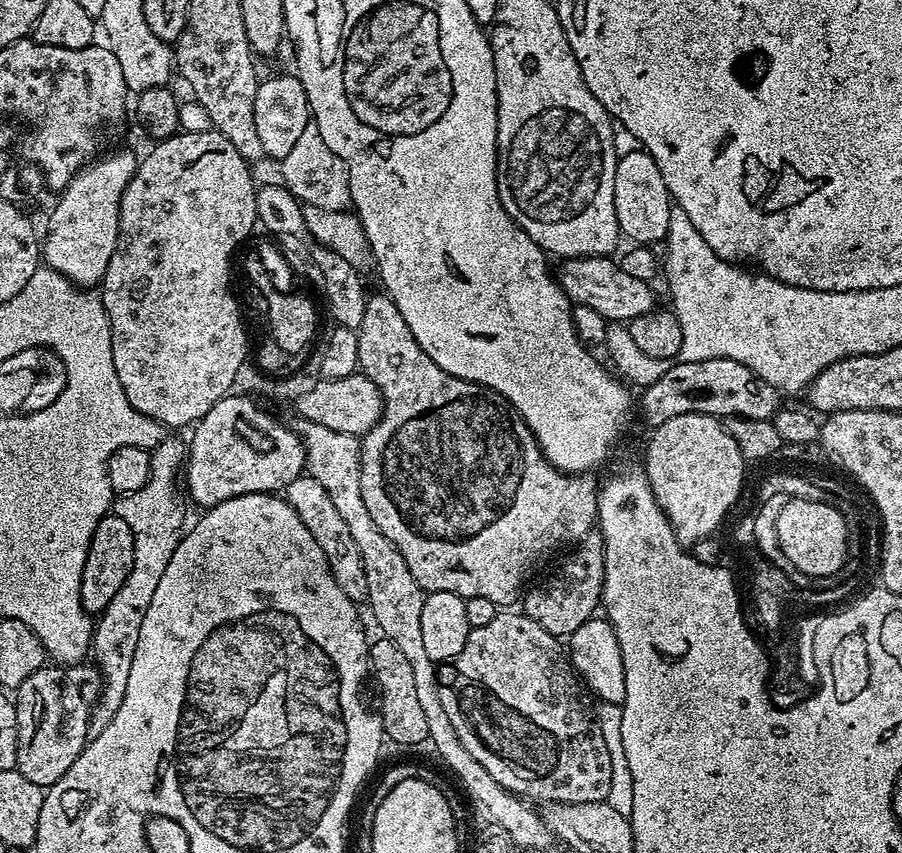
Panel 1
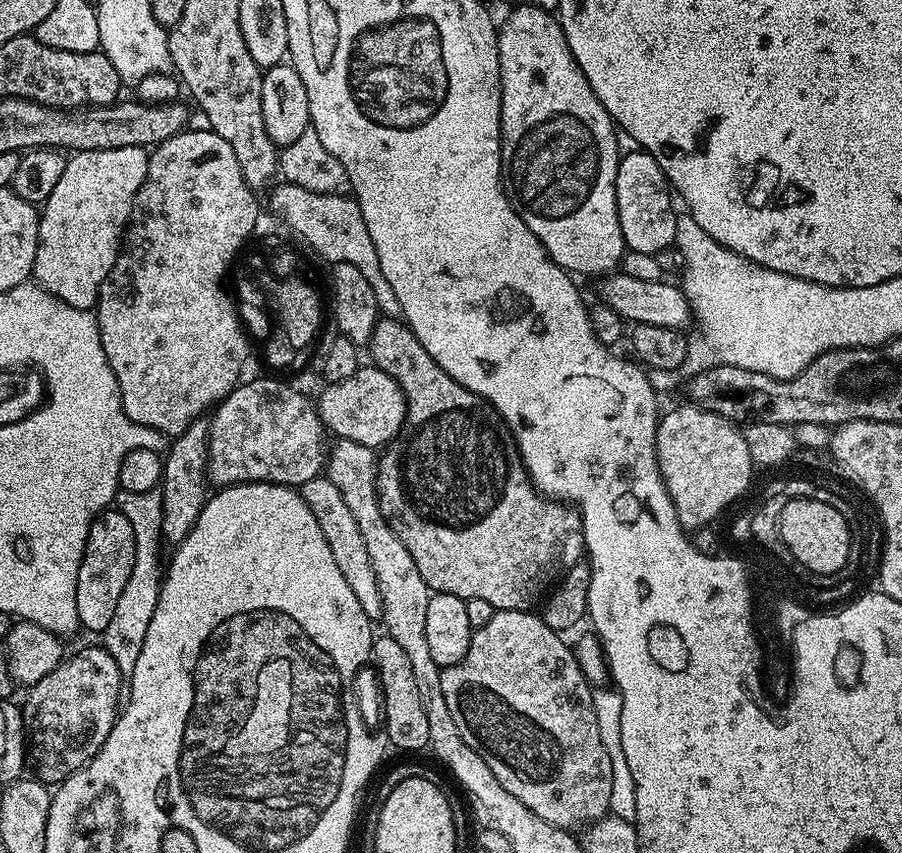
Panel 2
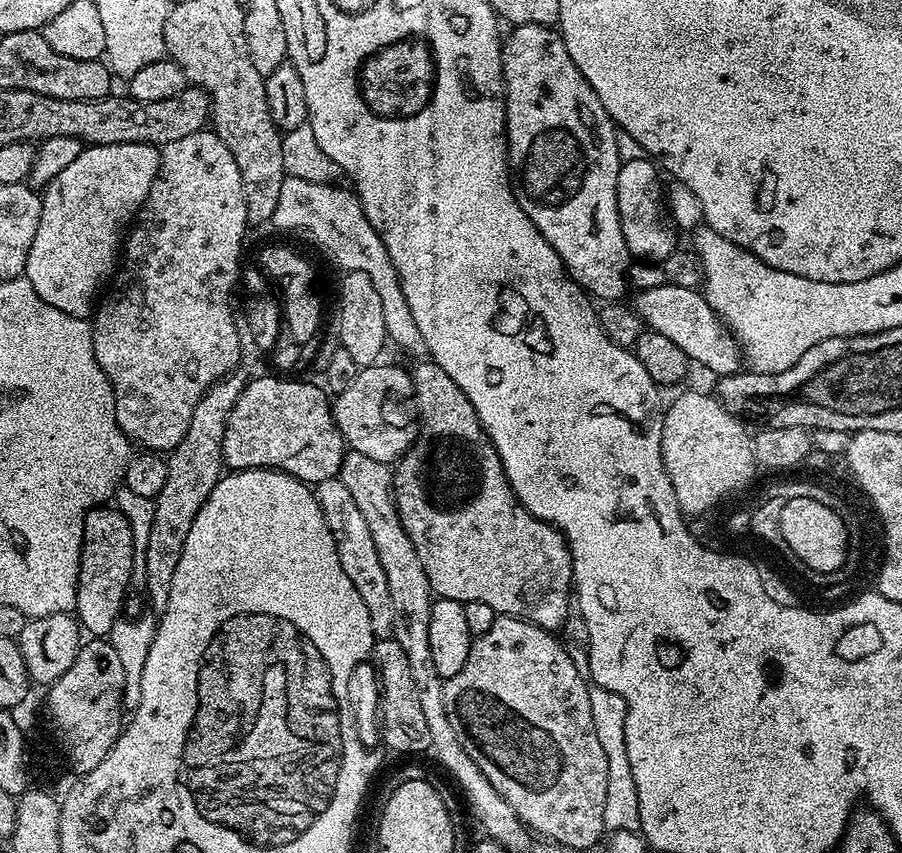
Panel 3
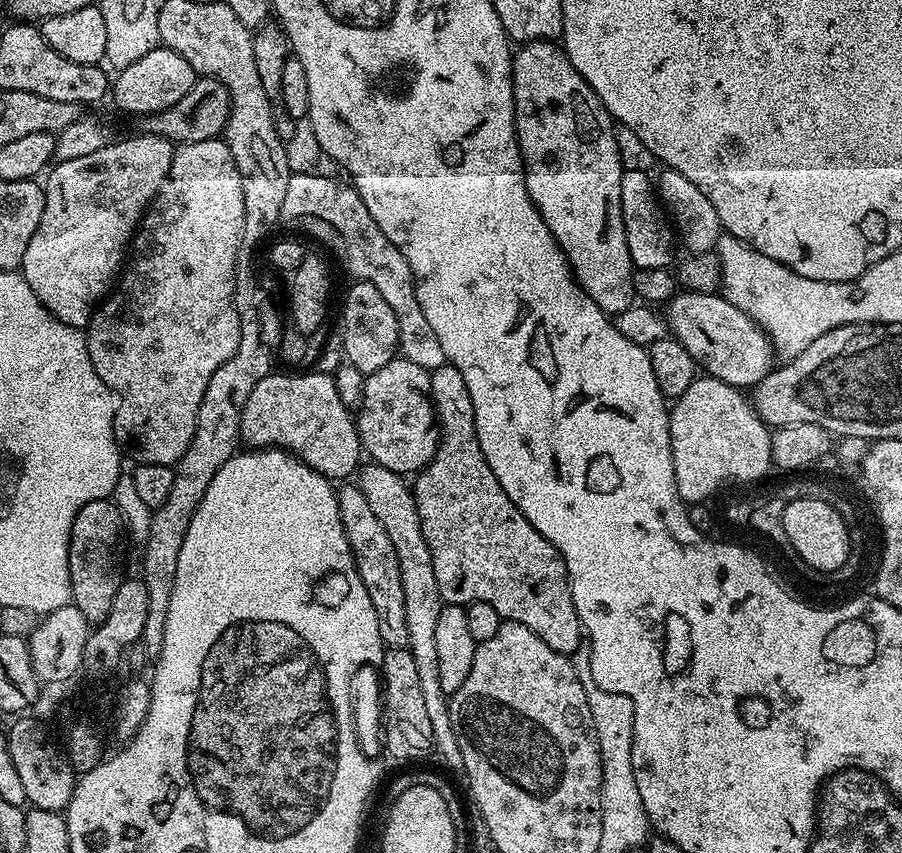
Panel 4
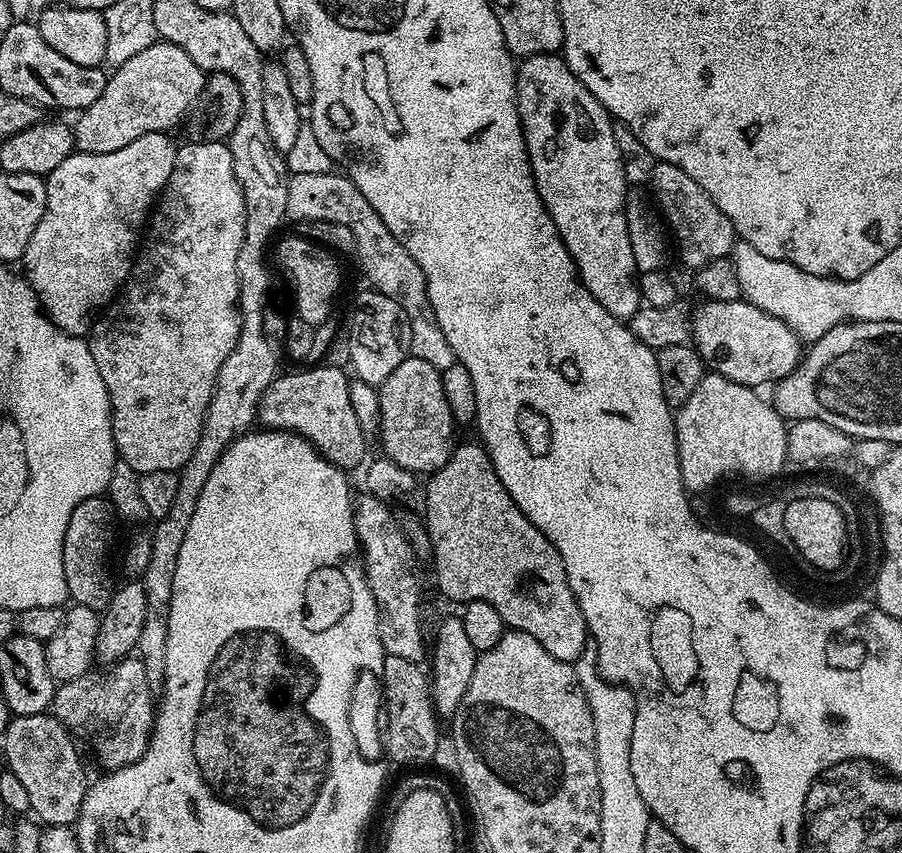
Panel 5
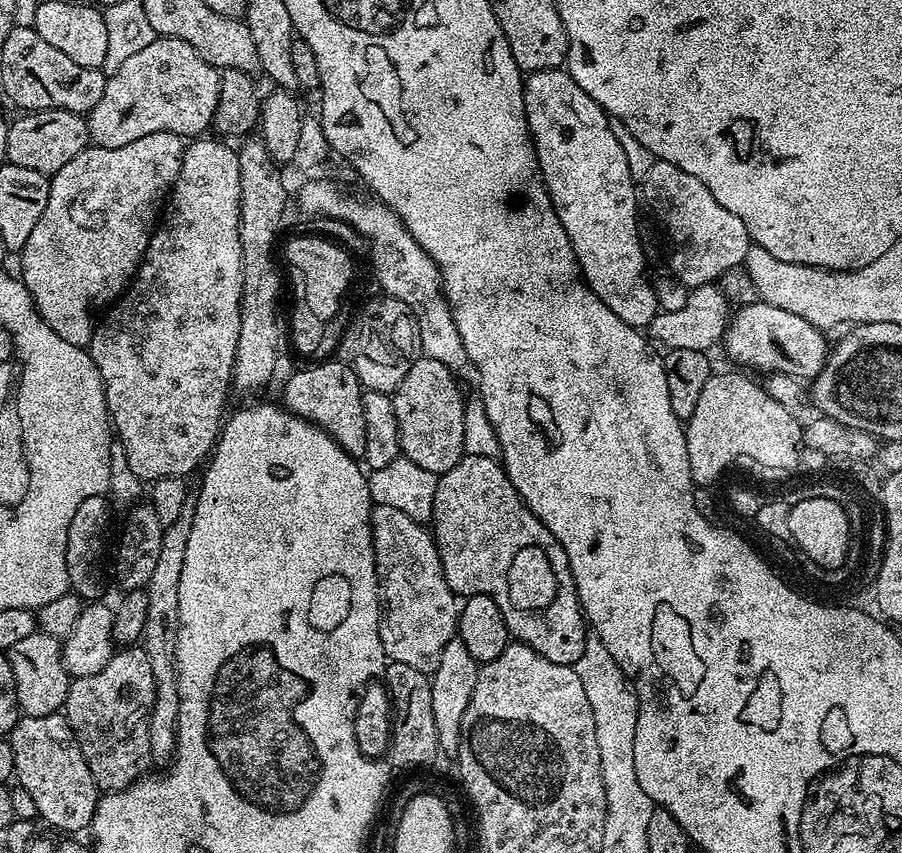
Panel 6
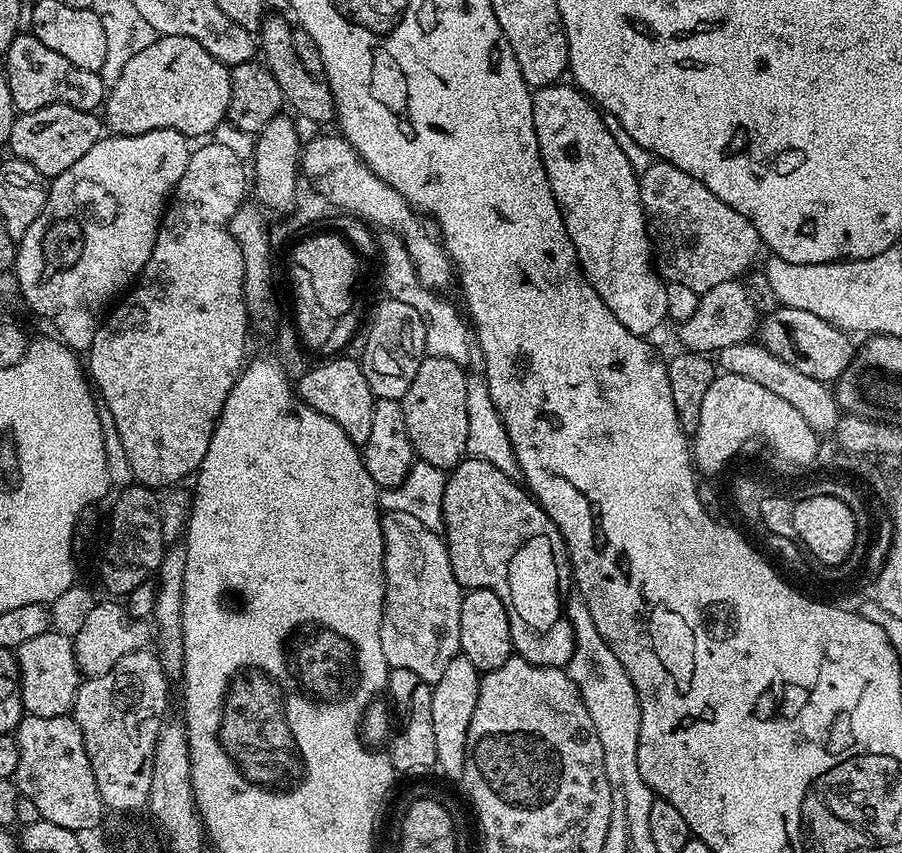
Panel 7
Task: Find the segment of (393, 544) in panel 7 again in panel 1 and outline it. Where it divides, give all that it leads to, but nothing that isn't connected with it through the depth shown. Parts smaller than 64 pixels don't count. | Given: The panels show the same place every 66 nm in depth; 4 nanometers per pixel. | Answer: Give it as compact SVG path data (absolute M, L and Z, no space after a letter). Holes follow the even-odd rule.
M301 474L298 478L294 478L294 482L290 482L282 495L298 514L298 518L302 518L306 530L314 534L314 542L322 546L322 554L328 559L328 571L336 579L338 586L342 586L342 594L357 602L367 601L368 591L362 566L362 554L358 554L358 545L355 544L354 538L350 538L350 530L342 514L338 514L334 502L330 502L330 494L322 490L322 486L314 477Z

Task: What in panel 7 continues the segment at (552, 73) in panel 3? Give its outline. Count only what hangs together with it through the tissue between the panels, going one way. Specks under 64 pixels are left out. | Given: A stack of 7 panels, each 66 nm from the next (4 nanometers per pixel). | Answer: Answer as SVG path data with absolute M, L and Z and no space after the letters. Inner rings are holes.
M557 82L548 84L544 88L537 88L532 92L532 113L534 114L534 130L538 138L538 146L540 147L540 157L544 163L546 170L546 178L550 182L550 190L554 194L556 204L560 207L561 214L564 215L564 225L566 226L566 234L570 234L570 242L576 251L576 257L580 263L580 269L584 271L584 277L590 282L590 286L598 294L598 298L602 298L602 302L606 302L606 306L610 306L610 314L614 314L614 318L618 318L618 322L622 322L622 326L626 326L626 330L630 330L635 336L647 337L648 332L652 332L660 323L665 323L668 311L666 310L666 290L664 289L665 281L662 279L657 265L654 263L654 244L648 241L648 232L650 236L650 228L646 223L644 208L640 205L640 182L638 173L630 166L630 162L626 162L626 154L622 154L622 146L618 146L618 142L614 142L614 134L610 134L610 130L606 130L606 122L602 115L601 109L593 104L579 88L571 83Z

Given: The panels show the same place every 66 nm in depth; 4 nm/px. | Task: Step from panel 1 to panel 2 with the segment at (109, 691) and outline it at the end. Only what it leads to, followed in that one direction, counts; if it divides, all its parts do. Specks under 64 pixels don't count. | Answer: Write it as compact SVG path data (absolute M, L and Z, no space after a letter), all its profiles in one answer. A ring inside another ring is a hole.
M121 491L114 501L115 507L126 514L126 522L134 530L136 557L134 570L130 570L130 579L122 589L122 598L118 598L118 607L110 617L110 626L102 634L102 646L118 662L121 677L131 678L134 674L134 662L142 654L142 642L146 642L146 629L150 627L150 618L154 618L154 606L158 606L158 594L162 583L162 498L159 491L126 492Z

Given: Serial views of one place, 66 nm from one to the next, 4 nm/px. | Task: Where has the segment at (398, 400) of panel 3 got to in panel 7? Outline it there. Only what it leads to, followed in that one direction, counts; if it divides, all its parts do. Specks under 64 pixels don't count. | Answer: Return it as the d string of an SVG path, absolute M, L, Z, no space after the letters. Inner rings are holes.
M425 355L418 366L418 374L414 374L414 382L410 382L410 390L406 390L404 399L400 401L402 414L406 418L406 434L410 434L412 451L419 459L430 462L430 466L451 470L465 459L466 382L465 369L458 362L450 362L450 358Z

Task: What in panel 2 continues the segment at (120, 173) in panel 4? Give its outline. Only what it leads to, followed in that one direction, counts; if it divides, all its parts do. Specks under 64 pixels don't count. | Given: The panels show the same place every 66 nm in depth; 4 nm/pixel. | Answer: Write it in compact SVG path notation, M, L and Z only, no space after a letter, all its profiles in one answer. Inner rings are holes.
M122 146L121 148L111 148L110 150L86 150L85 152L77 152L67 157L64 169L62 170L62 178L58 178L58 182L54 186L54 190L50 190L50 198L42 206L40 212L40 229L38 230L38 250L34 254L34 266L32 267L31 279L40 287L45 288L48 292L53 292L59 300L66 302L75 308L95 309L97 299L100 294L102 282L106 282L106 278L110 274L110 270L116 261L116 255L120 253L120 245L122 237L130 223L132 214L132 205L136 202L136 195L142 186L142 182L148 173L149 153L142 148L134 146Z

